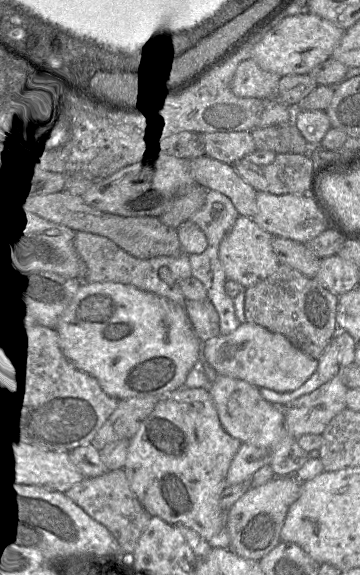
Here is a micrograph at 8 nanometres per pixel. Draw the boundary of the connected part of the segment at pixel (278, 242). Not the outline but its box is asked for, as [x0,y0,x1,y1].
[272,237,321,278]

